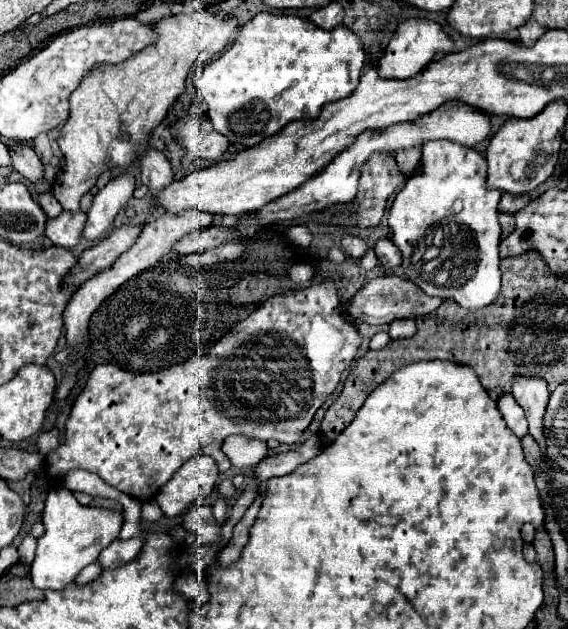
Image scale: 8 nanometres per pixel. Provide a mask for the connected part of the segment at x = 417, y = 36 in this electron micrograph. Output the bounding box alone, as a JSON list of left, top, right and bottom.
[377,20,453,78]

